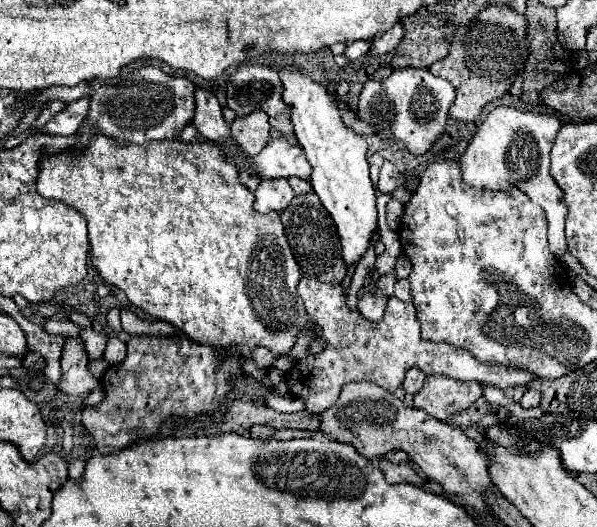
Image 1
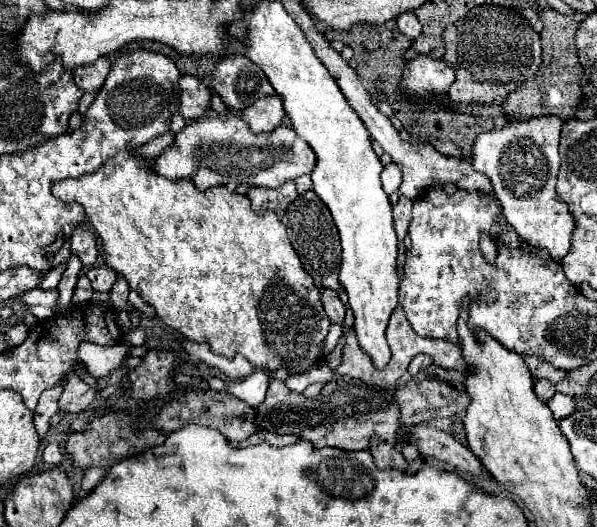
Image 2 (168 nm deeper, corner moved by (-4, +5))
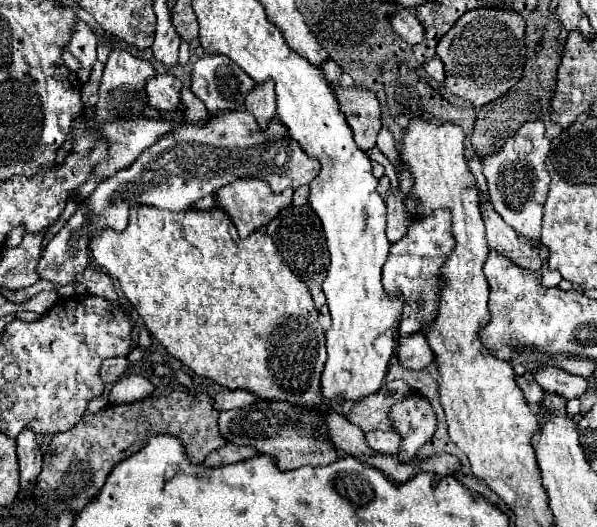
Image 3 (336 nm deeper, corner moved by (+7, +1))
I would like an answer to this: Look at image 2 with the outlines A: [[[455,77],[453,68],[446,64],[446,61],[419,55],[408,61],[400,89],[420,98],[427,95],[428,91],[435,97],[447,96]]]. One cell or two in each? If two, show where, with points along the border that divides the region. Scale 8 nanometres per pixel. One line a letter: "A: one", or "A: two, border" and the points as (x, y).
A: one

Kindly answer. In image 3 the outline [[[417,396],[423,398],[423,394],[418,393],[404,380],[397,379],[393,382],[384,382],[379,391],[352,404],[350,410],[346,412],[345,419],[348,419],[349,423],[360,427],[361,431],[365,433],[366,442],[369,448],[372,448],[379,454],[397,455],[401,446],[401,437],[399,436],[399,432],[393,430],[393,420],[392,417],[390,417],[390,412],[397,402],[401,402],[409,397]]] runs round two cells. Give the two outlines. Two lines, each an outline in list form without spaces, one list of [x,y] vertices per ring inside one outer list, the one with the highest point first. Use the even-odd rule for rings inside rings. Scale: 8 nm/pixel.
[[[404,380],[384,382],[379,391],[352,404],[350,410],[346,412],[345,419],[360,427],[364,433],[391,430],[393,429],[393,420],[390,417],[392,408],[397,402],[417,396],[423,398],[423,394],[418,393]]]
[[[375,430],[365,433],[369,448],[384,455],[397,455],[401,446],[401,437],[396,430]]]

